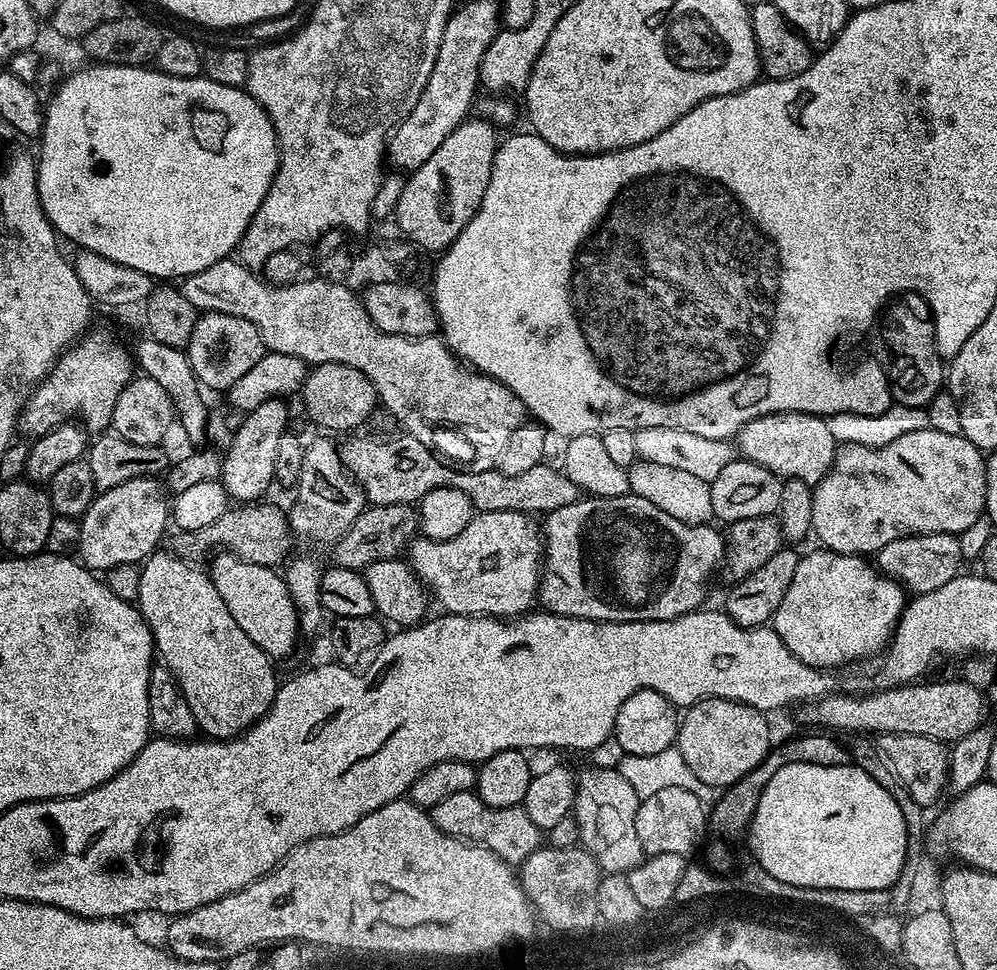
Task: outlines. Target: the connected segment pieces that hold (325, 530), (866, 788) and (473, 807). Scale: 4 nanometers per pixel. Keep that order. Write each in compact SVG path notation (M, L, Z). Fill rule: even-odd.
M316 440L305 447L302 474L295 486L294 495L296 501L288 512L288 522L299 539L301 536L312 544L335 545L366 507L363 488L341 464L337 441L332 440Z
M794 762L790 766L782 766L774 778L770 778L765 788L761 792L758 800L757 810L753 815L750 825L752 832L752 852L756 855L756 860L765 873L773 875L784 883L796 887L806 888L837 888L838 890L864 890L867 894L880 892L883 888L895 885L905 871L904 859L910 855L908 846L908 831L902 810L898 802L884 789L880 781L874 779L866 770L862 770L855 763L849 762L838 766L818 766L817 764L807 764L806 762Z
M475 791L450 794L450 798L442 798L430 809L434 826L445 832L447 836L455 836L469 844L478 844L490 850L503 864L519 866L530 854L542 847L542 829L530 822L530 814L526 814L523 806L515 808L499 808L486 806Z

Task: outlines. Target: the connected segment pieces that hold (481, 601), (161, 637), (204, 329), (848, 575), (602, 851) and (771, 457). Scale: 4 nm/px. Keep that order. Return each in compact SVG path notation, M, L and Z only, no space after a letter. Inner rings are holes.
M514 510L476 512L466 530L454 538L413 540L406 560L445 613L519 618L537 603L540 587L544 541L541 525L532 520L529 513Z
M171 551L153 552L140 568L138 607L148 623L148 629L152 631L155 651L180 684L199 731L218 740L230 740L268 713L268 707L276 697L278 679L272 669L273 661L258 645L250 642L250 638L246 638L242 626L238 626L230 610L226 610L226 602L222 602L222 594L214 590L211 575L196 568L199 567L195 563L181 560Z
M206 312L196 317L194 334L190 334L186 355L197 380L205 389L227 390L254 366L265 354L265 346L258 330L246 318L234 318L230 314Z
M819 551L801 555L790 590L770 624L799 660L815 668L839 670L884 651L904 611L906 592L869 561L868 565L864 556Z
M615 767L588 768L584 773L582 771L579 773L576 782L574 819L580 831L580 844L591 852L605 873L626 874L646 859L642 842L638 842L638 830L636 829L636 815L640 802L641 799L634 794L630 782L626 782L626 778L622 778L622 774Z
M771 412L754 418L736 433L734 444L743 459L770 470L775 476L793 476L807 486L819 484L832 468L838 447L827 419L813 416L811 412Z

